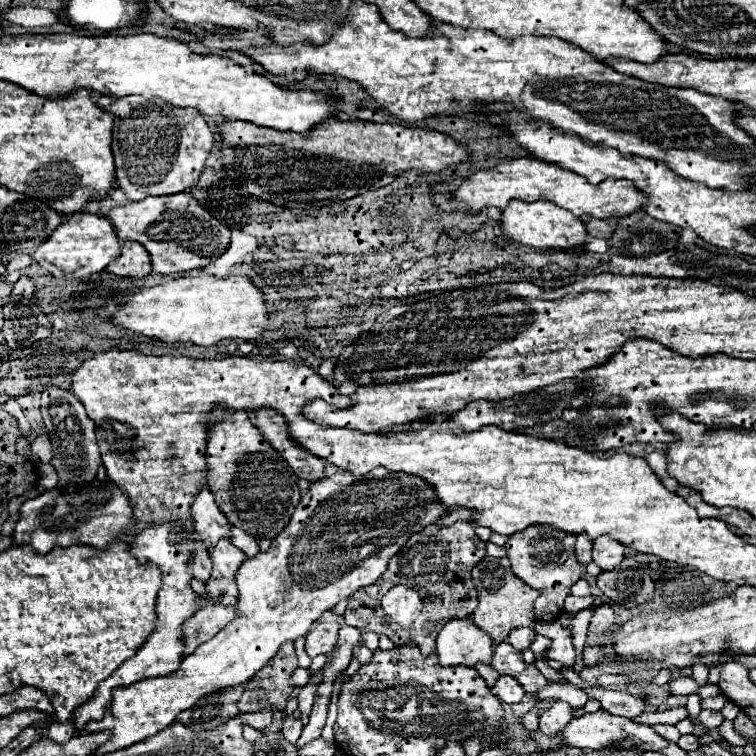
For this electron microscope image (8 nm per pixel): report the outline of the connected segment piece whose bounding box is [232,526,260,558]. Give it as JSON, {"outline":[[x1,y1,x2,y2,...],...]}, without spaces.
{"outline":[[232,526,232,544,240,548,248,558,254,558,254,554,260,552,256,540,250,534,244,534,240,528,234,528,234,526]]}

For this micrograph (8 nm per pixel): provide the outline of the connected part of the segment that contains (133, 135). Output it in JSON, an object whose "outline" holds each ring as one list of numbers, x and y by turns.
{"outline":[[100,96,96,104,116,118,112,132,116,182,128,200,180,194,196,186,214,144,214,134,198,110,176,108,162,98,144,100,140,96]]}

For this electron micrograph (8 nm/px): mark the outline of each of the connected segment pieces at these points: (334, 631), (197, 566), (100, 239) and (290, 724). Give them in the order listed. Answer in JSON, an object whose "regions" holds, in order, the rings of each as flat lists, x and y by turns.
{"regions":[[[316,622,314,628,306,636,306,654,310,658,318,654,330,654,336,640,338,640,338,624,326,624,326,622]],[[196,542,196,554,192,556,192,572,200,582,208,582,212,576,212,560,208,548,202,542]],[[76,212,66,222,62,222,58,230,54,230,52,236,36,250,34,260,54,278,64,278,64,276,88,278,90,274,102,272,118,256,120,256,120,242,116,238,110,220,90,212]],[[288,716,288,718,284,720,284,728,282,728,284,738,286,738,292,746,296,746,296,742,298,742,298,738,300,738,300,732,302,732,302,722,296,720,294,716]]]}

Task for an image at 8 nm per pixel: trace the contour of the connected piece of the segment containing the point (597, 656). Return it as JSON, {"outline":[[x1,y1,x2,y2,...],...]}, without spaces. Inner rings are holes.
{"outline":[[598,644,586,646,586,648,584,648,584,660,586,660,588,666,598,666,598,664,602,664,602,662,604,662,604,652,602,652,602,648,600,648]]}

